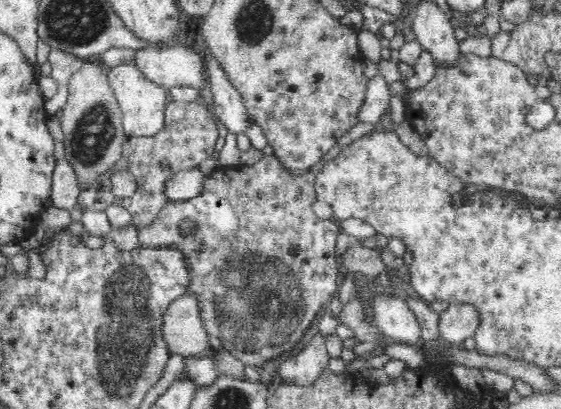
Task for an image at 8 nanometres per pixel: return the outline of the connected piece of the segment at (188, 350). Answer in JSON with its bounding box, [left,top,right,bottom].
[160,296,209,357]

